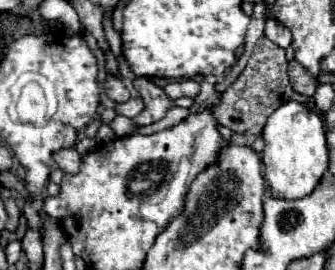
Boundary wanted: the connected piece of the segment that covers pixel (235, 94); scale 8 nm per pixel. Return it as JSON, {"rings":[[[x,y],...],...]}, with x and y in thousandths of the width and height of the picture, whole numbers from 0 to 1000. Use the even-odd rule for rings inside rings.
{"rings":[[[773,141],[731,259],[666,341],[666,356],[642,400],[642,437],[660,467],[678,467],[707,496],[779,504],[803,422],[869,356],[875,356],[875,326],[869,326],[863,281],[857,281],[851,185],[827,163],[815,163],[803,141]]]}

